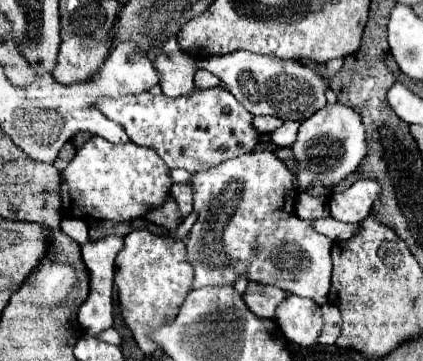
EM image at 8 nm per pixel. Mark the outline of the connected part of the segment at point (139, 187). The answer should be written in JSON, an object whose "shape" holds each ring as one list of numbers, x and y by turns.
{"shape":[[91,137,85,141,77,153,71,157,67,167,59,173,59,199,61,199,61,213,65,215,65,193,69,195,69,217,75,219,109,219,109,221,127,221,145,215,149,209,155,209,165,201,165,193,169,193,171,177,169,167,161,161,161,157,149,149,135,143,109,143,101,137]]}

